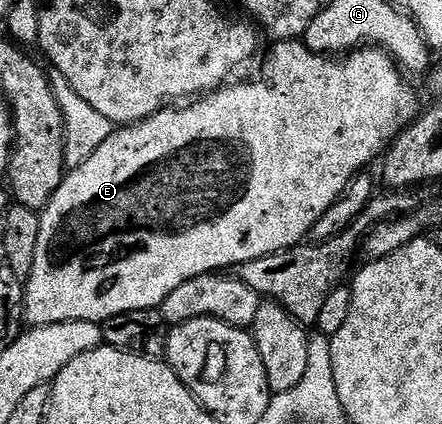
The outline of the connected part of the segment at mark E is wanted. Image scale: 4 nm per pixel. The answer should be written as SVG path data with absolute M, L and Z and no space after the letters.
M279 41L272 47L275 48L263 63L263 76L260 79L252 83L223 85L186 105L168 105L139 123L120 126L112 130L111 136L81 166L71 167L64 174L63 184L57 193L53 193L39 216L40 233L33 254L33 267L25 280L27 292L23 317L31 327L75 320L102 324L109 317L117 317L117 313L150 307L159 309L165 297L177 289L177 285L185 285L185 281L193 281L193 277L235 269L257 257L265 257L304 242L310 236L316 220L338 201L352 180L366 168L363 166L375 158L376 162L420 114L419 99L414 89L403 80L404 72L391 54L378 45L360 45L342 57L316 55L302 41Z

